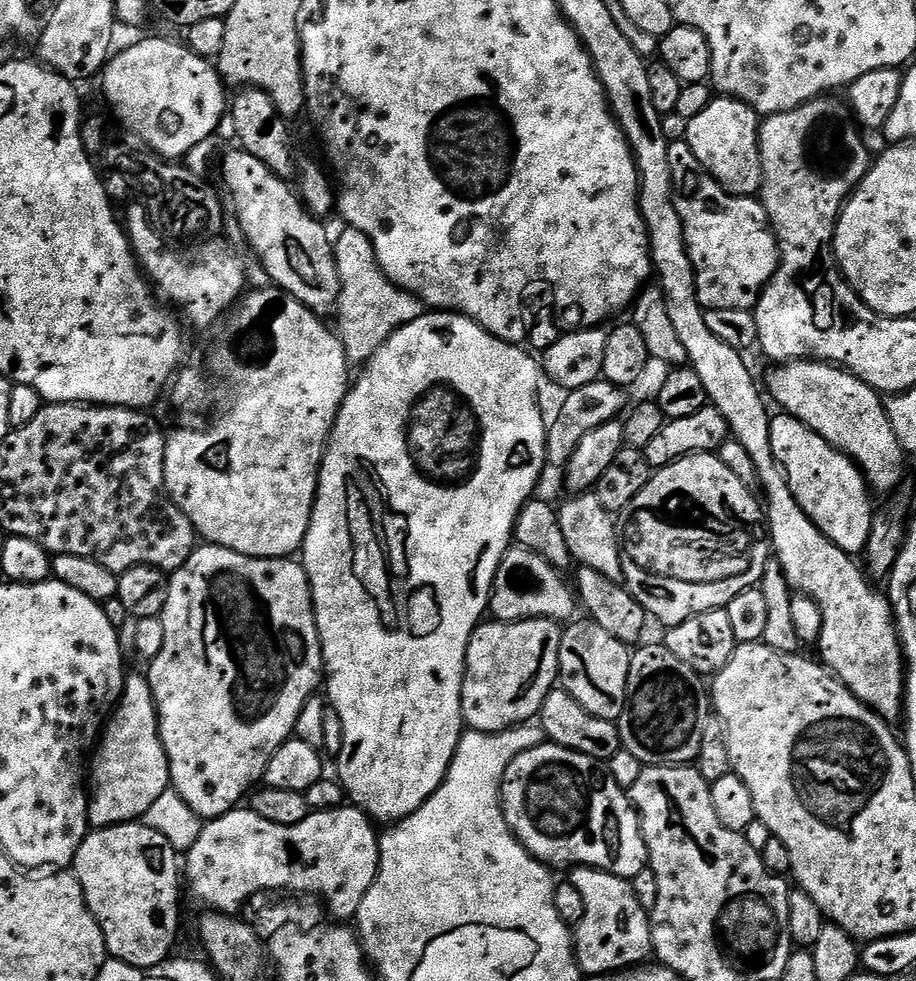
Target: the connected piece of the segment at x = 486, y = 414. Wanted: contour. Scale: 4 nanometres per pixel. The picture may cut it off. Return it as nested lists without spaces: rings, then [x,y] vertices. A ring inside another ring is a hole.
[[[447,310],[425,311],[423,316],[414,318],[414,322],[404,324],[394,334],[390,334],[390,338],[386,343],[368,359],[367,364],[363,365],[361,372],[364,373],[362,373],[357,380],[355,377],[354,383],[348,389],[348,397],[344,399],[344,405],[340,407],[336,425],[332,428],[332,437],[328,439],[328,449],[324,452],[324,461],[320,464],[320,485],[316,491],[316,501],[314,502],[314,510],[310,518],[310,530],[306,530],[306,538],[304,539],[304,547],[302,549],[302,563],[308,575],[310,586],[312,587],[312,609],[316,611],[316,625],[318,626],[320,645],[322,646],[322,654],[324,655],[326,688],[328,684],[326,700],[330,707],[336,711],[338,718],[342,718],[344,737],[342,738],[342,750],[339,752],[337,759],[340,761],[337,762],[336,768],[340,771],[340,784],[344,787],[345,794],[352,799],[349,801],[351,801],[355,807],[368,813],[373,821],[379,822],[381,825],[384,823],[384,826],[391,825],[398,820],[404,820],[410,814],[414,814],[414,810],[422,807],[430,798],[430,794],[434,794],[434,790],[438,790],[438,786],[442,786],[442,782],[450,770],[450,762],[458,750],[460,737],[463,736],[466,731],[464,715],[462,714],[462,682],[464,681],[464,667],[466,666],[468,643],[474,634],[474,630],[481,621],[485,619],[486,613],[489,611],[490,601],[492,599],[492,583],[494,582],[496,571],[502,562],[502,558],[513,543],[518,514],[522,511],[525,504],[533,499],[535,492],[532,491],[535,490],[536,483],[539,482],[540,475],[543,474],[544,468],[546,469],[548,424],[546,423],[546,416],[544,420],[543,410],[540,409],[540,380],[542,381],[542,368],[538,363],[537,357],[535,360],[530,353],[523,352],[522,349],[523,347],[515,344],[507,344],[505,340],[500,340],[498,337],[490,335],[482,325],[476,323],[475,320],[471,320],[469,316],[461,316],[459,312],[449,312]]]

